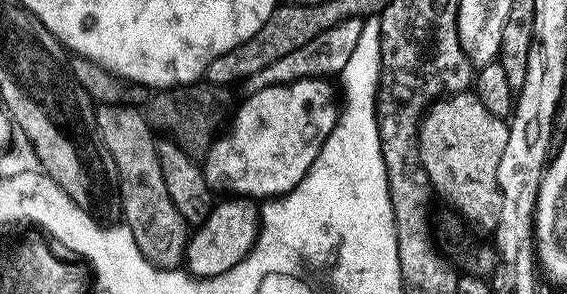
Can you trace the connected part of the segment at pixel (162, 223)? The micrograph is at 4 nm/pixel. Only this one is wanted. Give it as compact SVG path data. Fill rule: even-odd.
M97 105L95 111L95 133L100 140L101 148L113 156L117 168L119 209L120 212L125 212L124 220L133 232L139 251L159 269L177 269L184 260L185 246L189 243L191 229L179 215L175 203L171 203L171 195L167 195L167 183L163 183L163 171L159 171L155 133L146 114L144 117L140 108L131 105Z

